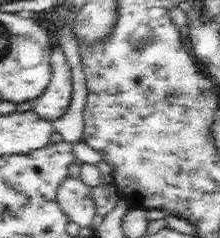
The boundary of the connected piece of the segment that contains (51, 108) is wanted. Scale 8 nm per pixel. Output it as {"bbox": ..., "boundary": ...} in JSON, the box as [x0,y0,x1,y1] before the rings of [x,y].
{"bbox":[32,45,74,121],"boundary":[[[56,45],[53,50],[53,81],[50,83],[46,93],[38,99],[38,103],[32,109],[40,114],[40,117],[50,121],[62,119],[71,110],[74,96],[74,78],[72,77],[72,66],[64,54],[64,50]]]}

